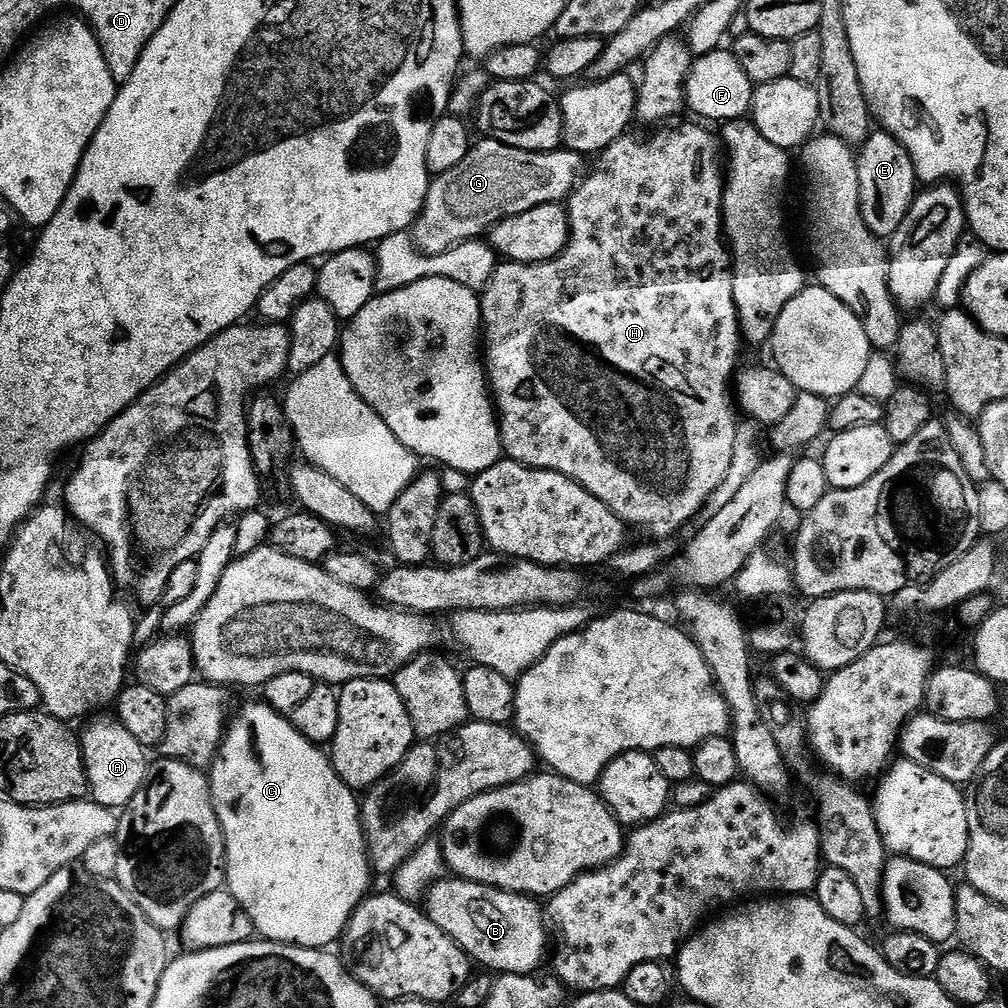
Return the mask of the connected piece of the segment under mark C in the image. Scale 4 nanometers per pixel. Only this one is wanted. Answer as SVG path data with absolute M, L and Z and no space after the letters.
M263 702L248 704L240 713L233 715L230 727L224 733L224 740L220 744L220 750L216 754L210 769L210 783L212 786L212 805L218 814L218 822L224 831L224 859L226 861L226 888L234 898L250 914L257 933L263 939L278 944L290 944L297 948L327 949L341 939L344 929L352 920L360 903L369 895L368 887L372 884L374 869L371 860L368 859L368 843L364 837L364 823L360 821L361 801L357 793L342 782L342 778L332 769L331 759L324 756L319 747L311 744L293 726L291 719L281 716L272 707Z

